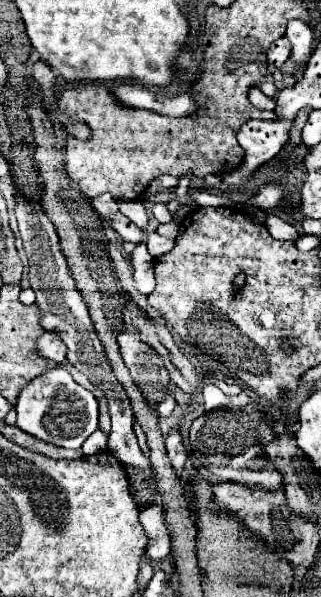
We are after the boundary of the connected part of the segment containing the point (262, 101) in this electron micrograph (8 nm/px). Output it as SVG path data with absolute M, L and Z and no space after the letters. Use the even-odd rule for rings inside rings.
M250 88L248 96L250 96L250 102L252 102L256 108L260 108L260 110L274 110L274 108L276 108L274 98L264 96L264 94L260 92L260 88Z

